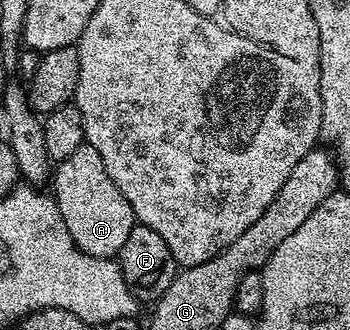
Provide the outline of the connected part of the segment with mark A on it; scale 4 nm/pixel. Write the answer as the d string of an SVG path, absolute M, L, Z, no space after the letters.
M85 141L70 157L59 160L54 167L55 183L54 198L74 245L78 245L82 253L90 253L90 257L119 256L126 237L130 237L130 229L137 227L138 220L130 209L130 201L122 197L118 185L114 185L110 173L106 173L98 149Z

